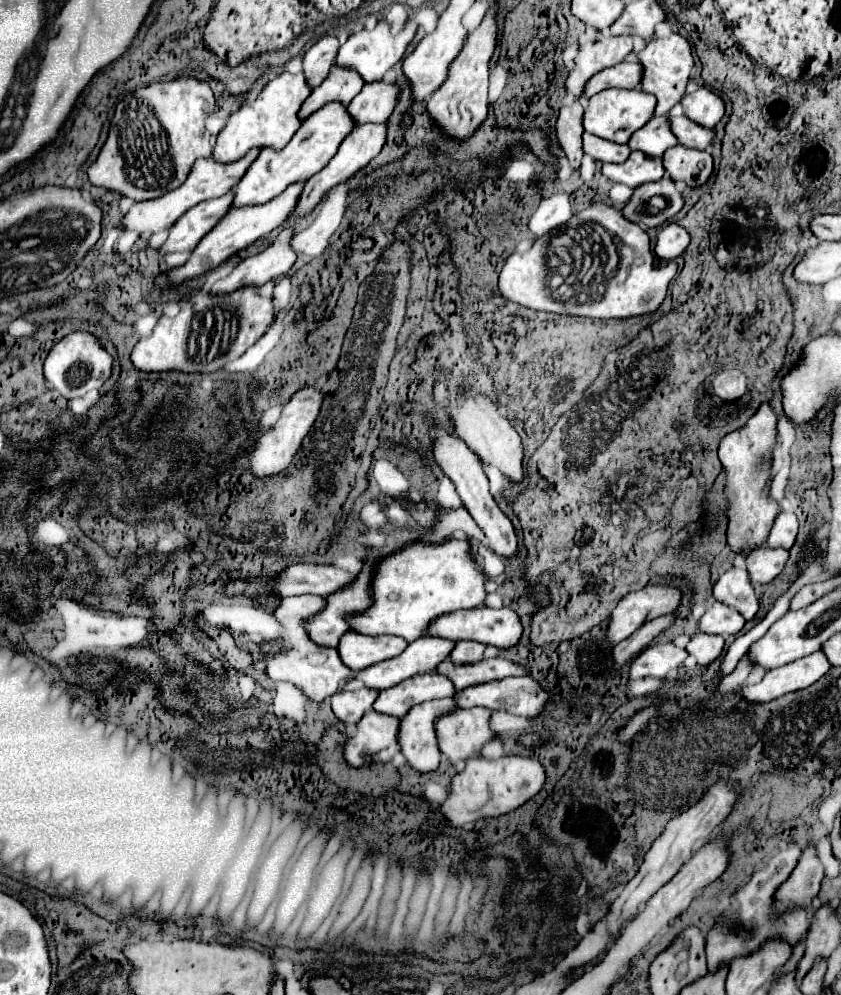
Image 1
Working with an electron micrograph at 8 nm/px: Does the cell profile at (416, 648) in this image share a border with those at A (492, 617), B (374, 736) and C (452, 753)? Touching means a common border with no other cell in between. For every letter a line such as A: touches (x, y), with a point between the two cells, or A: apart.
A: touches (442, 637)
B: apart
C: apart

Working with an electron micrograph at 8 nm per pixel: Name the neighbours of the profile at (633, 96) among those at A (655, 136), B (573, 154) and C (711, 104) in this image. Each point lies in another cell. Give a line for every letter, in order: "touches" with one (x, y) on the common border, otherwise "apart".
A: touches (639, 128)
B: touches (582, 119)
C: apart

